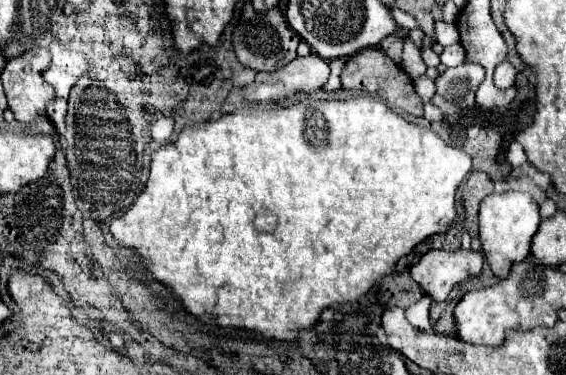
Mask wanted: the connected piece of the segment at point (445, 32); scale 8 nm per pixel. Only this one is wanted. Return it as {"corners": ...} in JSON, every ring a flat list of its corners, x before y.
{"corners":[[437,21,437,23,435,23,435,39,437,39,437,43,441,43,443,47,445,47,445,45,459,43,459,31,455,29,455,23]]}

